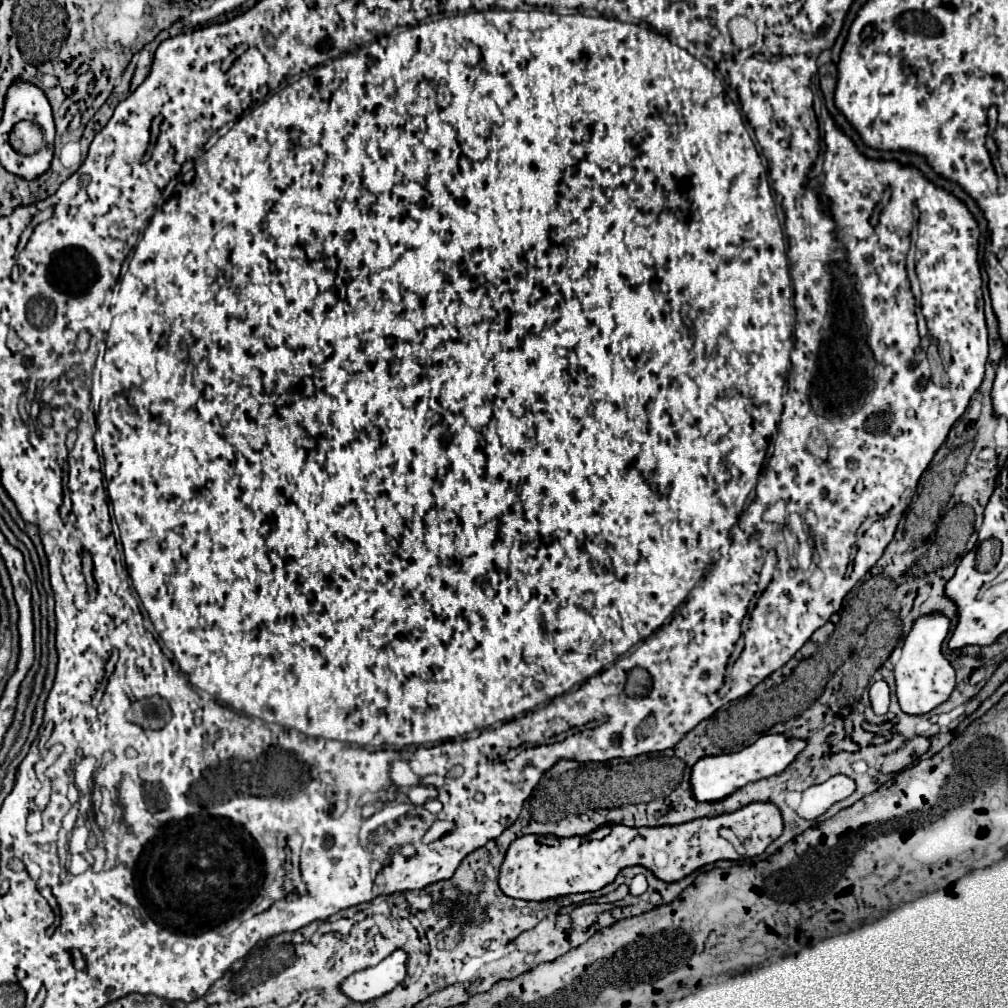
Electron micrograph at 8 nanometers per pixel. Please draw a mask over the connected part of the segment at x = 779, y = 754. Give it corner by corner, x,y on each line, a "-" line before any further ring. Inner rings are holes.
764,734
754,744
742,748
740,752
718,754
718,756
702,756
690,770
690,788
692,798
696,802
718,802
726,796
734,794
736,790
744,788
750,782
774,776
784,772
794,758
806,748
806,740
802,738
788,738
784,734

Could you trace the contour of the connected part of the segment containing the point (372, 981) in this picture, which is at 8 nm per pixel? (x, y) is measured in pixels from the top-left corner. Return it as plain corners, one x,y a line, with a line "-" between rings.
398,948
378,966
360,970
346,978
340,990
354,1002
376,1000
394,990
406,978
406,962
408,954
402,948

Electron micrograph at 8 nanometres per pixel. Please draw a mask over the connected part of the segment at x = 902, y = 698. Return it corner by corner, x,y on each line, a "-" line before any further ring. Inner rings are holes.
942,614
922,616
914,622
910,634
902,646
902,658
894,666
896,676
896,696
902,712
910,716
924,716
942,702
946,702
954,690
954,668
942,656
942,640
946,638
950,628
950,620

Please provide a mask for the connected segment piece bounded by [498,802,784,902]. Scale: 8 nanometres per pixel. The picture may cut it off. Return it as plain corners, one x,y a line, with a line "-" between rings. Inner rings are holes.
750,802
730,814
696,818
676,826
626,828
616,824
602,840
572,836
564,838
564,842
552,838
552,844
544,844
546,840
540,840
538,836
524,836
510,844
499,870
498,884
510,898
544,902
566,894
596,892
614,882
622,868
634,864
646,866
664,882
678,882
694,870
718,860
742,860
762,854
782,834
782,828
784,820
776,804
-
564,844
568,844
568,848
572,846
572,856

